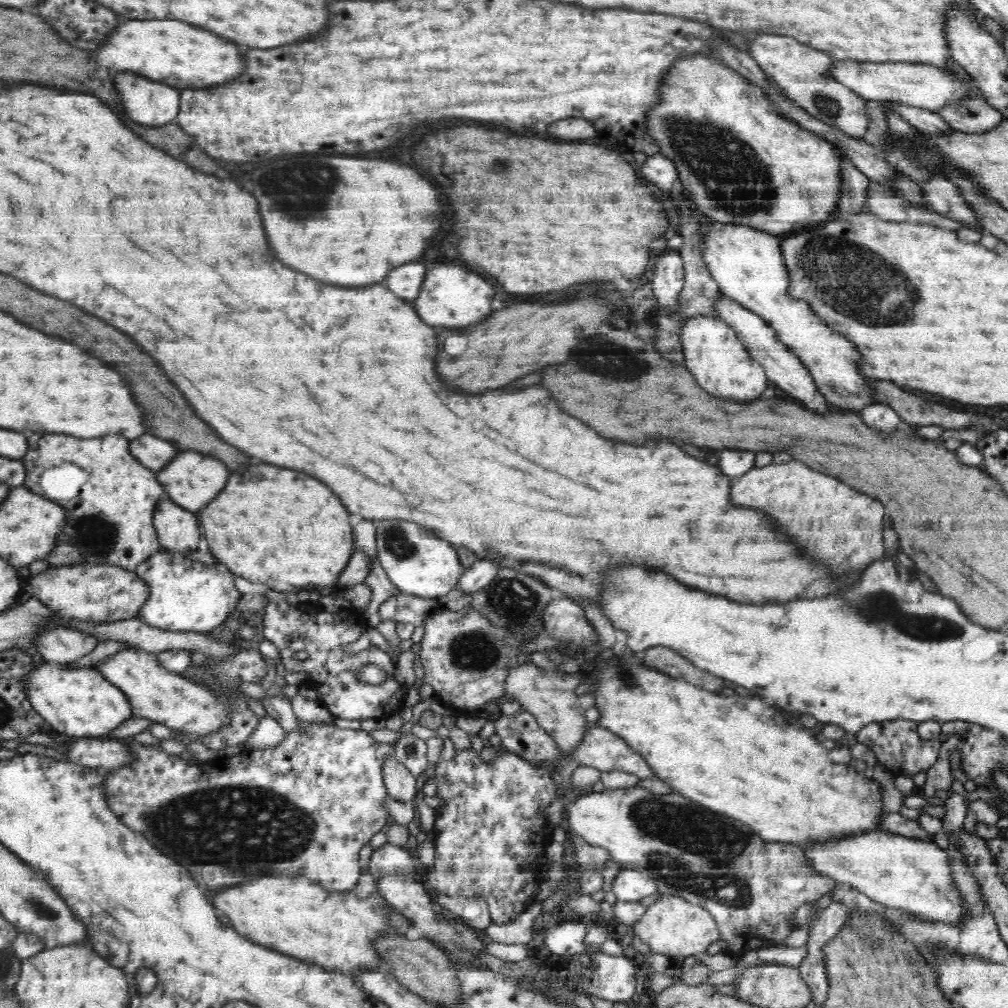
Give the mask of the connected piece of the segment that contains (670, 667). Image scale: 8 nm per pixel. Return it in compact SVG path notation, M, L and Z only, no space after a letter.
M665 646L647 648L642 661L644 665L667 676L676 680L682 679L697 688L712 693L720 693L725 688L724 679L710 675L706 671L701 671L701 668L690 663L684 656Z

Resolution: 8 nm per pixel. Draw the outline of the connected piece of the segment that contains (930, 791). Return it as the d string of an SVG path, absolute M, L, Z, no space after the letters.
M948 737L942 739L938 760L926 772L927 779L923 786L924 796L934 798L937 795L944 795L952 787L953 777L950 772L950 752L954 750L957 744L961 744L957 738Z

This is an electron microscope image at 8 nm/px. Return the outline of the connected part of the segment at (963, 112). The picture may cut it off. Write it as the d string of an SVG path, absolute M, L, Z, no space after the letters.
M970 100L962 106L946 106L937 112L953 130L981 133L992 130L1002 122L1002 113L981 100Z

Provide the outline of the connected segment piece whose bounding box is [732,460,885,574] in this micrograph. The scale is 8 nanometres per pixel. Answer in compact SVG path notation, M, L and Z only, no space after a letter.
M792 460L778 464L769 464L764 468L754 468L732 480L732 504L746 506L746 508L756 508L772 516L780 530L786 534L794 536L794 544L808 556L814 558L816 562L828 564L836 574L842 574L846 570L858 570L868 566L870 562L878 560L884 556L883 543L883 520L884 506L870 496L864 496L850 486L838 482L832 476L824 476L816 470L810 470L808 466Z

